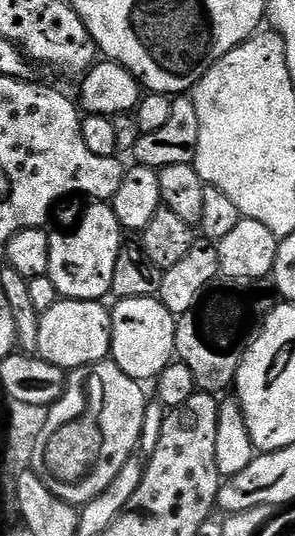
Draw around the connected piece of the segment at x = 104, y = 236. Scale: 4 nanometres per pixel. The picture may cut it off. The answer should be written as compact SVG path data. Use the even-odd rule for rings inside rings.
M101 200L89 204L74 230L66 234L50 233L49 243L51 260L48 275L62 299L101 302L110 297L115 280L115 260L119 260L123 245L123 231L112 205Z

